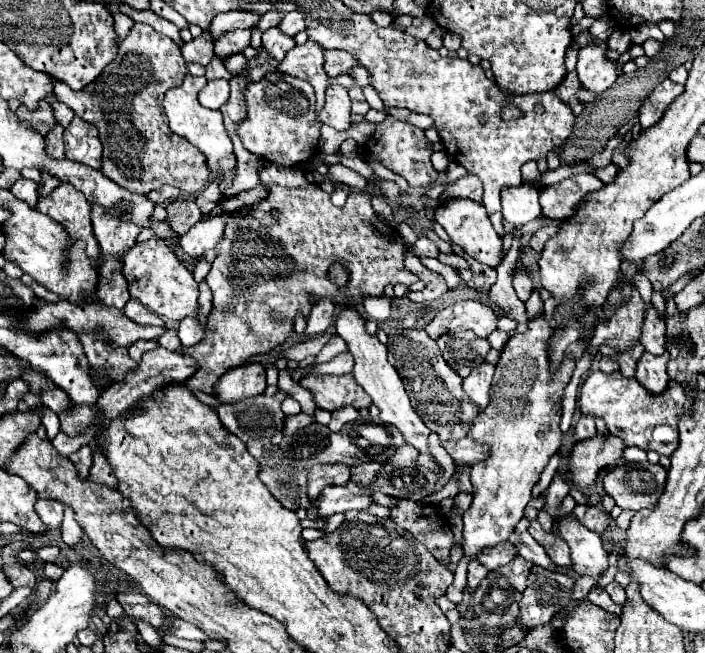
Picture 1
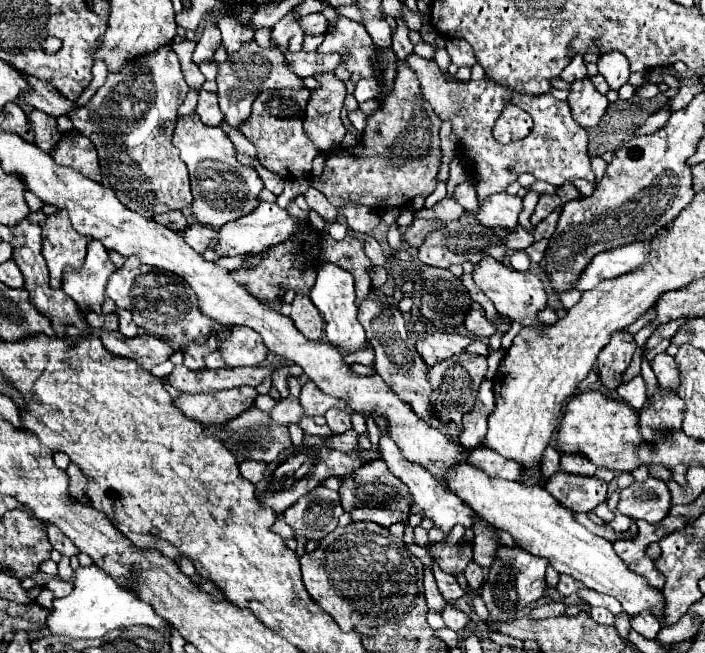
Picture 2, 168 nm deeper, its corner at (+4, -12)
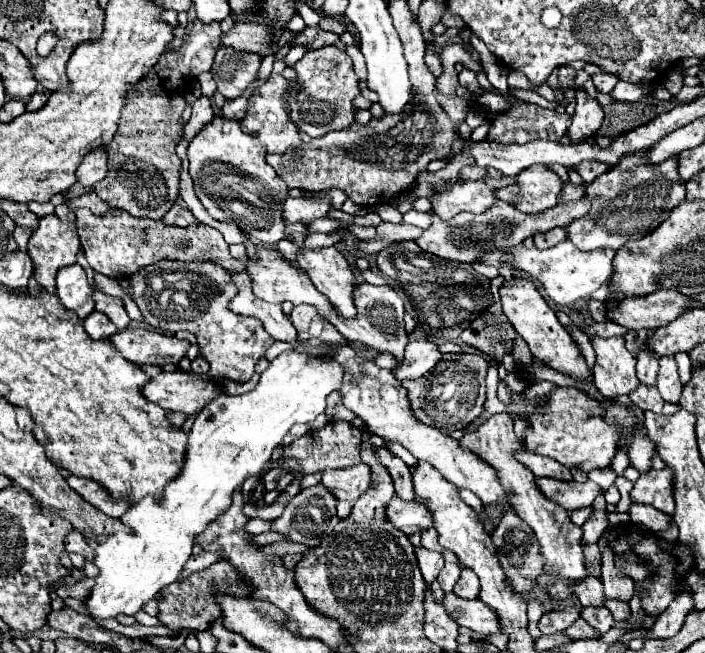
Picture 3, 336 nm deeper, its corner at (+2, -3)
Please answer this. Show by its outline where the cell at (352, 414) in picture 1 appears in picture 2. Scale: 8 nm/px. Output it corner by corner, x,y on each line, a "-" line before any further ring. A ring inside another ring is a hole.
332,408
332,410
328,410
326,412
326,424
330,426
330,430
332,432
336,432
336,434
340,434
340,432
346,432
346,430
350,430
352,426
350,426
350,416
346,414
346,412
342,412
342,410
336,410
336,408

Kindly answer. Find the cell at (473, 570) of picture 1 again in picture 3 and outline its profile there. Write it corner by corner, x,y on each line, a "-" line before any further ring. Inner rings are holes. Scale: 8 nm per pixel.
444,551
444,559
446,559
446,565
440,571
440,575
438,575
438,583
440,583
442,591
448,593
448,591
452,591
454,583
458,581
460,571
462,571
462,565
460,565
458,557
452,551

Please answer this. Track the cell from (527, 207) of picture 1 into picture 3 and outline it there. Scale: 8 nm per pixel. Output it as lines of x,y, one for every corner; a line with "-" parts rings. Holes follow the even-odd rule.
456,181
450,189
438,191
430,195
432,211
442,219
448,221
460,211
470,213
484,213
488,207
494,205
494,189
490,189
484,181

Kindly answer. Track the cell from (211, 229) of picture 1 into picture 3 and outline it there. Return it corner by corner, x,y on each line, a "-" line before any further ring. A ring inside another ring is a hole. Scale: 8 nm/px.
288,197
284,203
284,221
294,223
294,221
304,221
304,223
312,223
314,219
326,217
332,209
332,203
328,199
294,199

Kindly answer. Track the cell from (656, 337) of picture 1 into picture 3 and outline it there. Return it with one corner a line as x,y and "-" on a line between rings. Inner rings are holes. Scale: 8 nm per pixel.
662,357
660,359
660,371
658,371
658,383
656,383
660,395
668,403
678,403
682,393
682,383
678,377
678,367
674,357

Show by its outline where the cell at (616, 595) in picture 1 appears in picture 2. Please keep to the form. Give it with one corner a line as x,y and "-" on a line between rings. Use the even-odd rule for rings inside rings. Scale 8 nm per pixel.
592,608
590,616
598,622
598,624
614,624
614,616
612,612
608,612
606,608

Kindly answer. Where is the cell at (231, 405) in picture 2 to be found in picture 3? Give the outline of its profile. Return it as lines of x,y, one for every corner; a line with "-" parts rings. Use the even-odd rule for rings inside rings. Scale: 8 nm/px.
182,371
160,373
142,387
142,395
146,395
148,401
160,405
166,411
180,411
186,415
200,411
220,393
222,387
218,383
212,383
196,373

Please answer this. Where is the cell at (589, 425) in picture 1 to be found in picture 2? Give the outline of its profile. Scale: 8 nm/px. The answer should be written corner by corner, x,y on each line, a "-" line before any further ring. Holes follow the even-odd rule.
562,454
560,458
560,470
570,472
570,474
586,474
592,476
596,472
596,466
592,462
588,462
588,458
584,456
576,456
576,454

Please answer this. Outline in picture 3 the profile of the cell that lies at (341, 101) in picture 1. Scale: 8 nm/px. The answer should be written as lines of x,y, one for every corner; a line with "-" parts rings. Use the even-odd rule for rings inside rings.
334,45
308,51
300,61
292,65
292,69
296,71
296,83
300,89
294,93
294,99
290,101
286,113
298,125
298,129
310,137
322,137
330,131
350,127
356,121
358,109
354,105
354,97
360,95
360,79
354,73
352,61
344,51

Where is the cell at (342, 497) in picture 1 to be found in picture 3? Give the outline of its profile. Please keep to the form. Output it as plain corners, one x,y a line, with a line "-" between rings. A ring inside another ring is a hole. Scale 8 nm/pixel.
392,497
390,499
390,507
386,509
386,515
390,519
390,523
394,523
394,527
406,527
406,525
414,525
418,527
418,531
426,531
430,527
434,527
430,509
426,505
414,505
414,503
406,503
400,497

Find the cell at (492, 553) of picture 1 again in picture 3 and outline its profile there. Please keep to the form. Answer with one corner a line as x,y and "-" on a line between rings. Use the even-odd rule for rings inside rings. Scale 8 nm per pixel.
464,569
452,591
462,599
476,599
478,597
478,577
474,575
474,571

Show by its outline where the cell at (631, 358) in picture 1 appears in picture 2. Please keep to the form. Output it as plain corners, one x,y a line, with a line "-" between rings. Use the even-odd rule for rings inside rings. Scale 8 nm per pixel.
642,374
634,376
624,386
618,386
618,396
622,400
626,400
634,410
640,410
644,406
644,402
646,402
646,384
644,384

